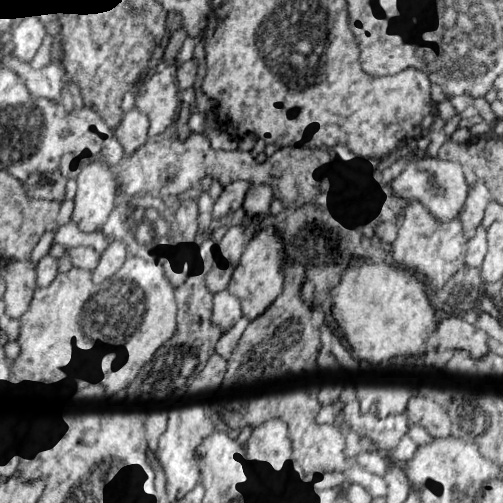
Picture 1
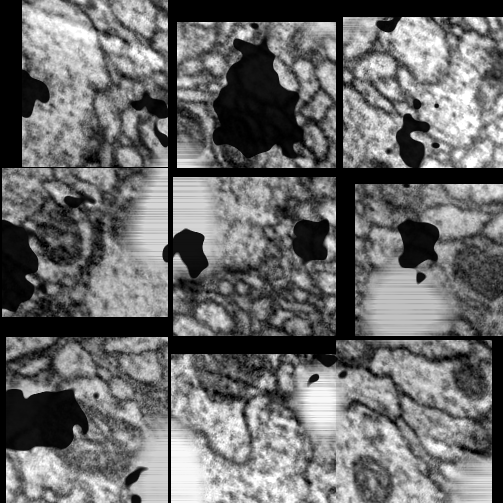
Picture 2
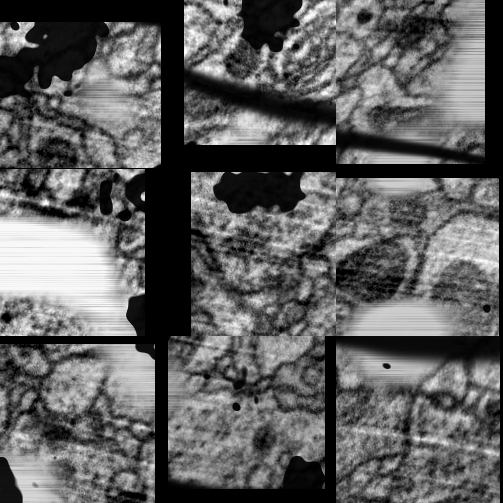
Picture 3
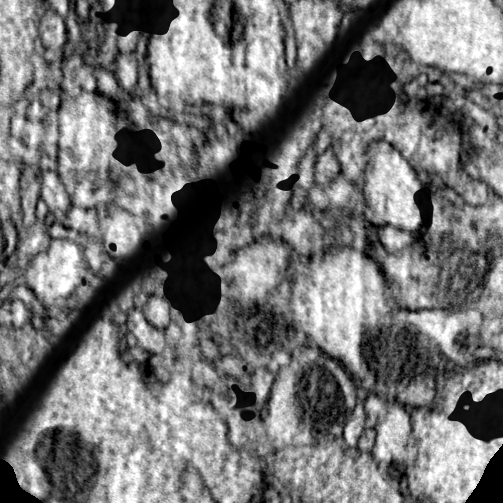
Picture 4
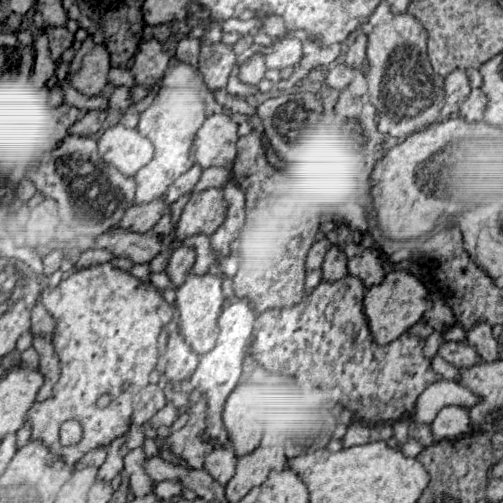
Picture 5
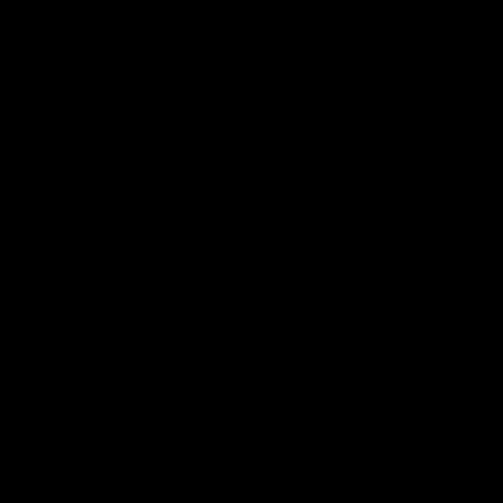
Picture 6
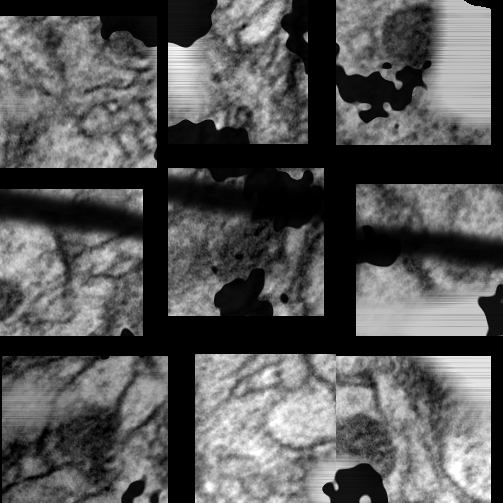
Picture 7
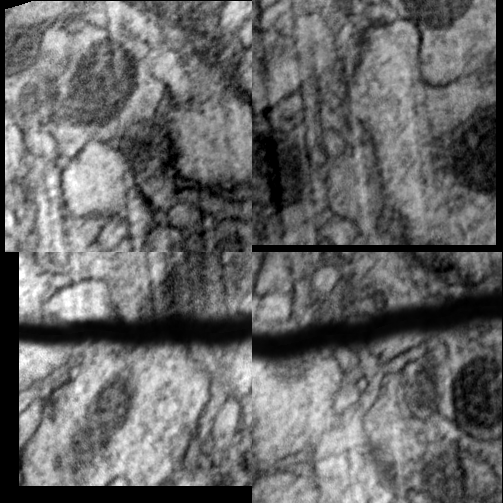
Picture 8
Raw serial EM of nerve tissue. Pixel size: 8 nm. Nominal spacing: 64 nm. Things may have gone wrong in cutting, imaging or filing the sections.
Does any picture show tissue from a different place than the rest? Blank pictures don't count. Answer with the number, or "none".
none

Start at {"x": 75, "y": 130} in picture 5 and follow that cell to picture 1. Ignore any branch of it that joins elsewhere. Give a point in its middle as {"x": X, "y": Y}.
{"x": 85, "y": 259}

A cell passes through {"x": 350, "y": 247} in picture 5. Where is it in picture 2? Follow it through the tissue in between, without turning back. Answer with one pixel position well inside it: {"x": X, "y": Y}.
{"x": 376, "y": 66}

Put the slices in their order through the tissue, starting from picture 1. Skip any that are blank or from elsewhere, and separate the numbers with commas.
1, 8, 7, 2, 4, 3, 5

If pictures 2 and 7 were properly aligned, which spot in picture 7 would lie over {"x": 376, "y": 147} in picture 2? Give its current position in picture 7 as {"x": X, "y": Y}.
{"x": 181, "y": 310}

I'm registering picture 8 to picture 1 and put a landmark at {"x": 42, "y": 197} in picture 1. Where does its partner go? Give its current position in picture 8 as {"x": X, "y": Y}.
{"x": 413, "y": 388}

